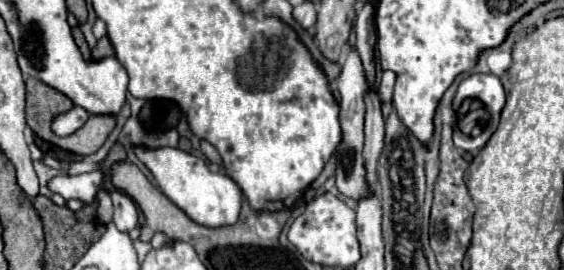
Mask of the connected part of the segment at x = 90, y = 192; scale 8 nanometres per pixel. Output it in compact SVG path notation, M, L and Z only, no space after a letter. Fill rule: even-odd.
M91 171L83 175L65 175L65 177L53 177L49 181L49 189L53 193L63 195L69 199L81 199L85 203L91 203L95 199L95 193L99 191L105 175L103 171Z

